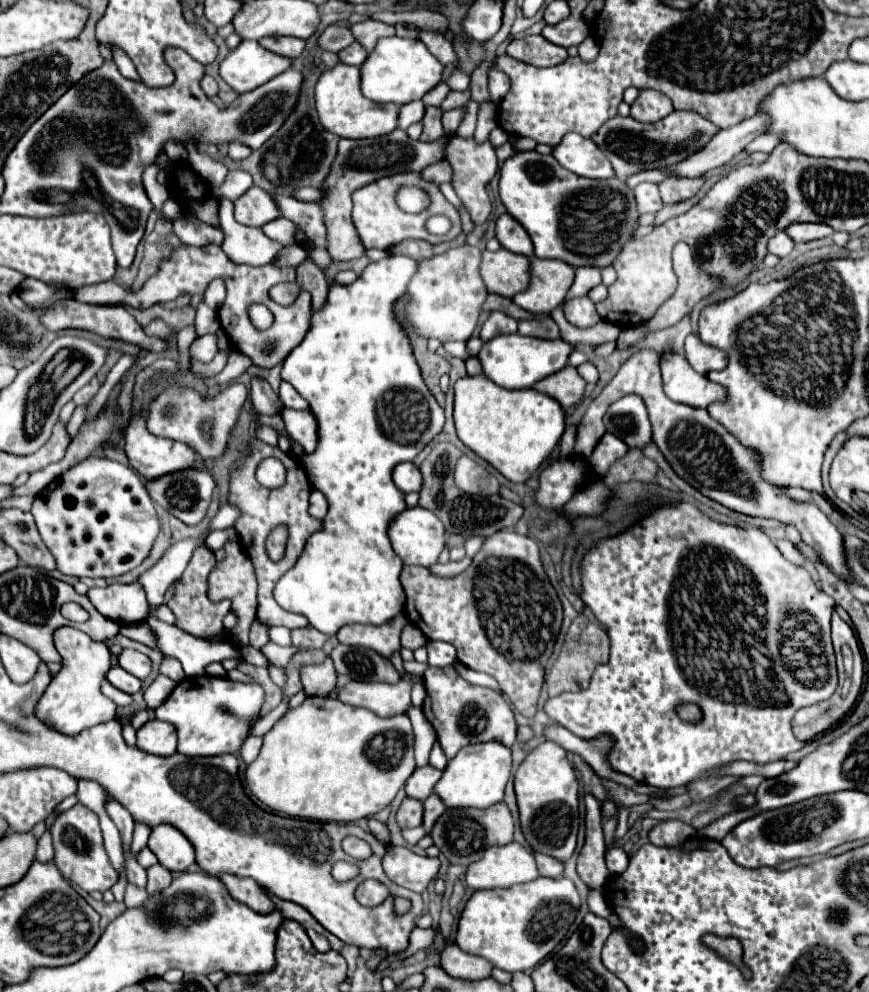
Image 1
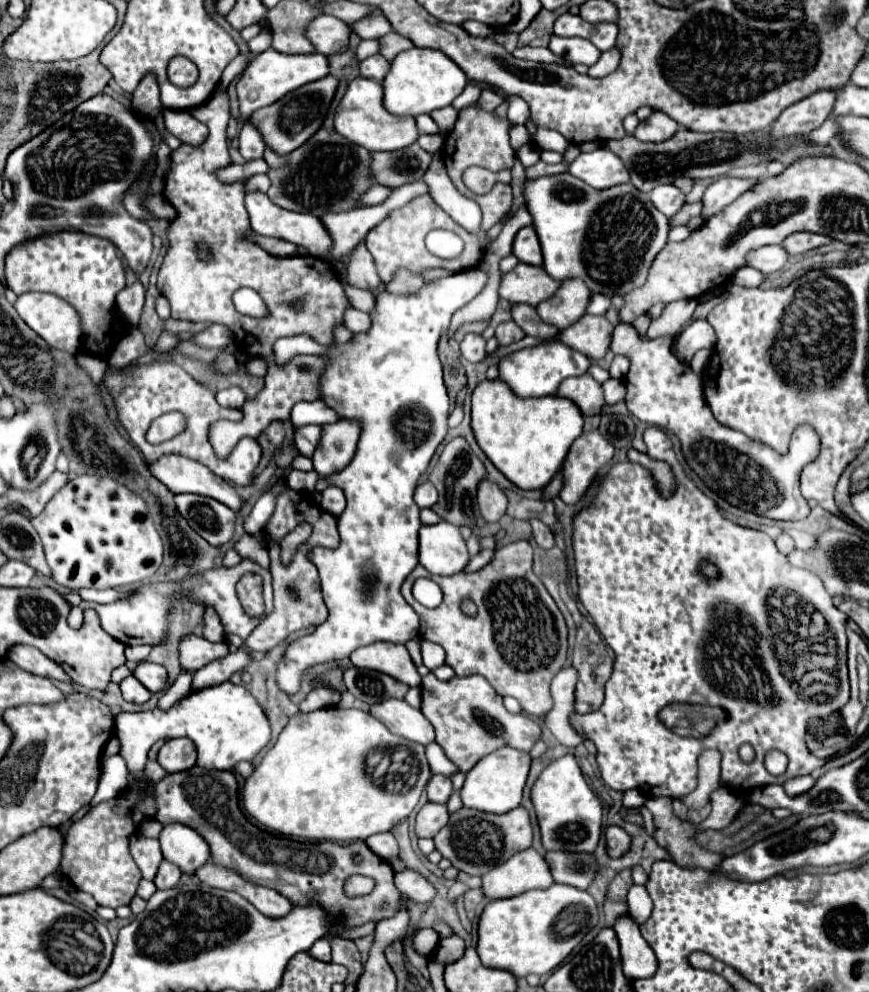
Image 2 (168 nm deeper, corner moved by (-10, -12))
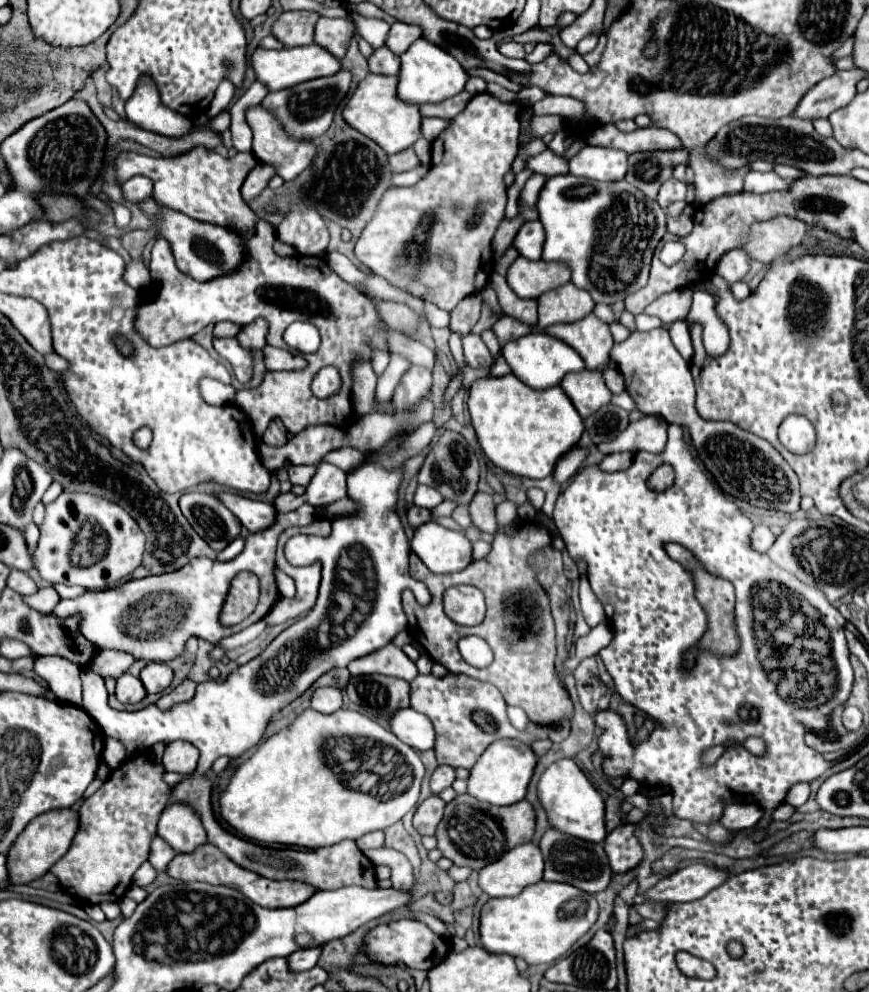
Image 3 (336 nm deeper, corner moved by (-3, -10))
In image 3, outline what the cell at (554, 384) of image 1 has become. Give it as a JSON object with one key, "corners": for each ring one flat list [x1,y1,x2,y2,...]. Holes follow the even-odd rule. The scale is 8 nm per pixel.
{"corners":[[609,361,603,369,597,369,597,371,585,369,579,373,567,373,563,377,561,387,569,395,569,399,573,401,575,409,583,419,599,411,603,405,611,403,613,393,607,389,603,379,603,371,611,367,615,367,613,361]]}

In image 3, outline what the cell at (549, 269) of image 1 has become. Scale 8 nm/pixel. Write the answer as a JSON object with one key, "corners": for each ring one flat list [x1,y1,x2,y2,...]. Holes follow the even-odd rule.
{"corners":[[565,283,559,289,547,291,537,301,539,301,539,321,537,321,539,331,545,331,547,327,557,323,575,323,587,317,595,307,591,295,575,287,573,283]]}

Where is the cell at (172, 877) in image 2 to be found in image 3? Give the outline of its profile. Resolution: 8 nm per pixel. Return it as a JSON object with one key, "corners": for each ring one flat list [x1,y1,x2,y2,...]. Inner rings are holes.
{"corners":[[157,833,151,841,151,853,149,853,149,863,159,871,163,873,167,869,167,863,175,857,175,851,171,851,171,845,165,843]]}

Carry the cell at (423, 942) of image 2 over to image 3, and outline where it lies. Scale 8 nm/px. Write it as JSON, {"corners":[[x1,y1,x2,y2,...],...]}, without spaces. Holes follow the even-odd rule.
{"corners":[[399,919,399,921,391,921,385,925,377,925,375,929,371,929,361,945,361,951,371,959,377,961,381,965,405,965,409,969,425,969,429,971,431,967,435,967,437,963,441,963,450,950,449,939,433,933,423,921,417,919]]}

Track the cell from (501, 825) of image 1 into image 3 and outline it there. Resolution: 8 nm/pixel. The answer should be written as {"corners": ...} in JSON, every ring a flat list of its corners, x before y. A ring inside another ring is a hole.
{"corners":[[457,795,445,807,445,817,437,827,437,841,439,851,451,859,455,865,483,869,485,865,501,859,511,847,519,843,529,843,535,833,535,809,533,805,523,799,511,807,495,807,491,803,479,801,471,795]]}

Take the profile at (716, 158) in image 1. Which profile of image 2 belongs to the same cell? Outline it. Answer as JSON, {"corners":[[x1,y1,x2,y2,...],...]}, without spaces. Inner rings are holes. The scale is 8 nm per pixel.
{"corners":[[834,91,814,93,790,105,788,109,784,109,766,133,774,139,784,139,792,135,808,135,810,131,818,129,828,119,834,99,836,99]]}

